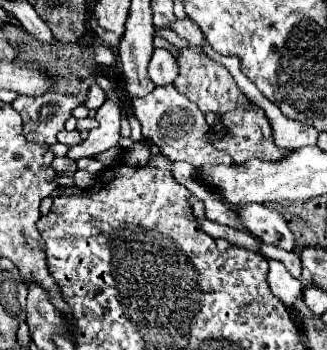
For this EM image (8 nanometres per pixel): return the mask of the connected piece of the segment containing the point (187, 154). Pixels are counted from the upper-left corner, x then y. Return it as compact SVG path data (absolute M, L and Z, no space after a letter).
M173 85L155 87L149 95L141 97L141 99L133 99L131 109L133 109L133 115L141 123L143 139L155 143L167 159L187 161L193 167L233 163L229 159L229 155L225 155L223 151L217 151L213 145L209 145L205 141L205 133L207 133L205 115L201 115L199 107L195 103L191 103L189 99L185 99L185 95L179 95L179 91Z

